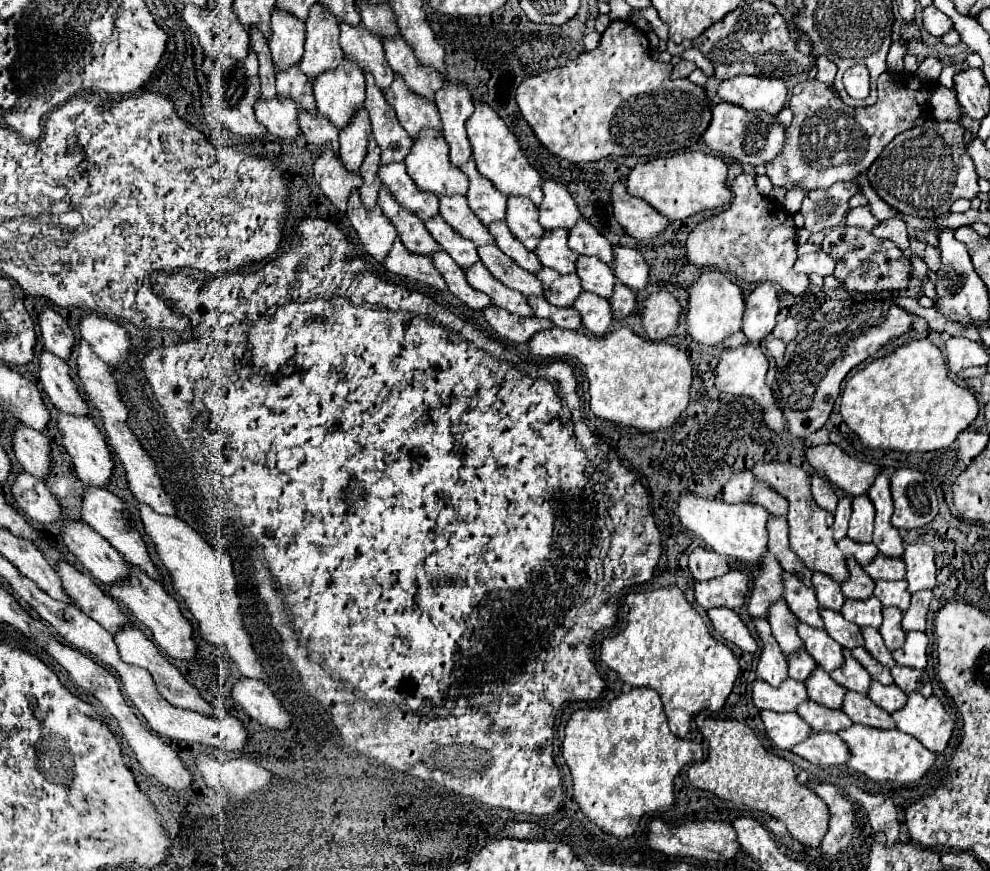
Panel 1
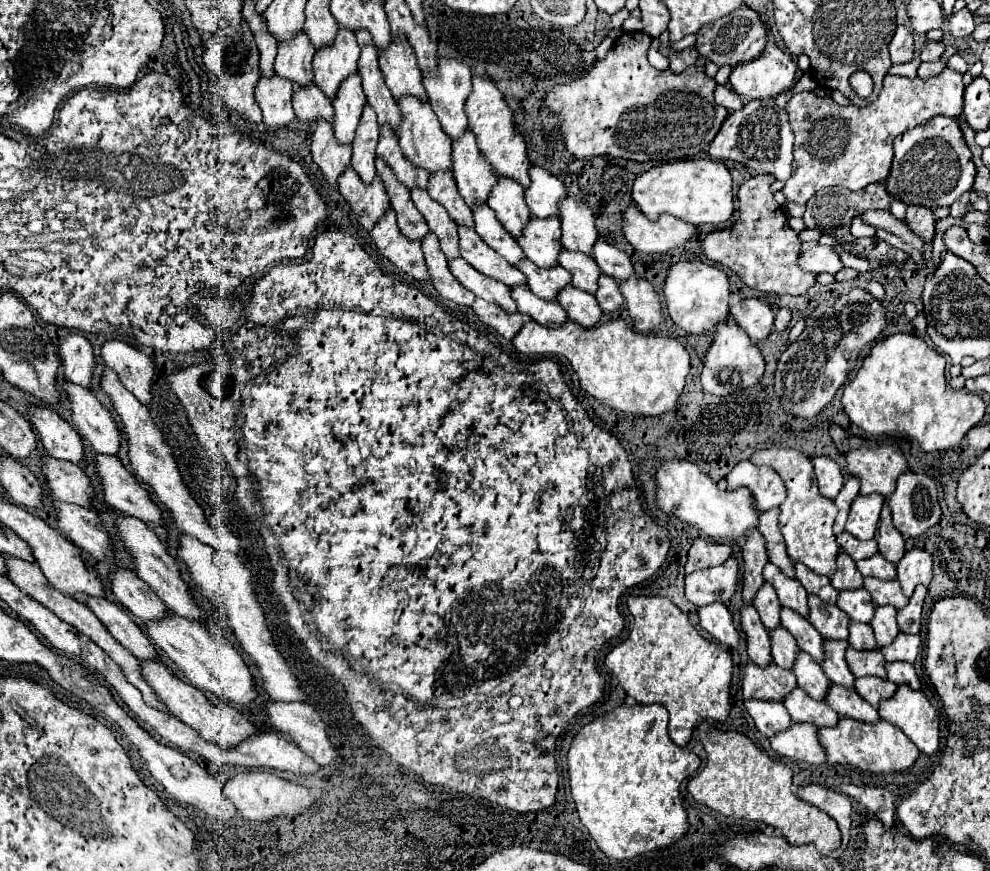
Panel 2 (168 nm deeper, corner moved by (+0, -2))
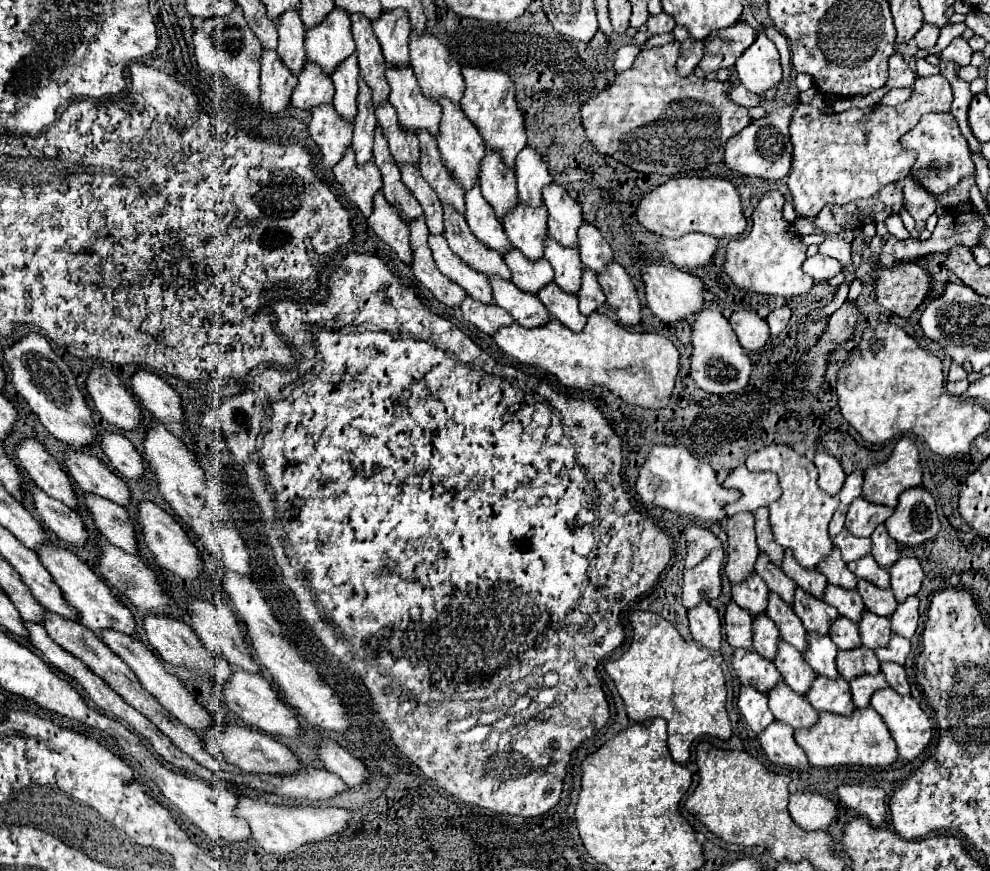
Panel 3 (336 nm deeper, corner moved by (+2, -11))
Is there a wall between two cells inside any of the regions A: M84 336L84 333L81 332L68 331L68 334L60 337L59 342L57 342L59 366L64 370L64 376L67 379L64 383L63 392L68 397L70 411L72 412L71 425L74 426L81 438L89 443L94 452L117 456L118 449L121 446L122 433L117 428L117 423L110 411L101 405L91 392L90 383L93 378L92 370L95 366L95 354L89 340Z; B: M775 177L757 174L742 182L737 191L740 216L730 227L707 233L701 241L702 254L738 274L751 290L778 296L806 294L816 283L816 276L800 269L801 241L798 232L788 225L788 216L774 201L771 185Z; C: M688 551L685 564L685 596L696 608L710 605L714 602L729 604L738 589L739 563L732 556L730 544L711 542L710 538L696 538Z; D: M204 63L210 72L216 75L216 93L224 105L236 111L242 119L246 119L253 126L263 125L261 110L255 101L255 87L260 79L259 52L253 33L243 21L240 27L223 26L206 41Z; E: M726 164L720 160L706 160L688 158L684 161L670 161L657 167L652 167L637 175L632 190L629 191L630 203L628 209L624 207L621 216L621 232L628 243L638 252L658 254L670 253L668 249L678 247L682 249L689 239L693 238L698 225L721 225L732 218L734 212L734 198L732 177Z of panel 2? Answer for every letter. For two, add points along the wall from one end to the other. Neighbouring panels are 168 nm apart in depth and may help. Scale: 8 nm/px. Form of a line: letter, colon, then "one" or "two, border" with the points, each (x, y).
A: two, border (67, 380), (79, 385), (90, 390)
B: one
C: two, border (731, 556), (720, 564), (705, 569), (693, 570), (687, 574)
D: one
E: two, border (630, 202), (634, 203), (647, 218), (656, 219), (663, 213), (668, 213), (696, 226)

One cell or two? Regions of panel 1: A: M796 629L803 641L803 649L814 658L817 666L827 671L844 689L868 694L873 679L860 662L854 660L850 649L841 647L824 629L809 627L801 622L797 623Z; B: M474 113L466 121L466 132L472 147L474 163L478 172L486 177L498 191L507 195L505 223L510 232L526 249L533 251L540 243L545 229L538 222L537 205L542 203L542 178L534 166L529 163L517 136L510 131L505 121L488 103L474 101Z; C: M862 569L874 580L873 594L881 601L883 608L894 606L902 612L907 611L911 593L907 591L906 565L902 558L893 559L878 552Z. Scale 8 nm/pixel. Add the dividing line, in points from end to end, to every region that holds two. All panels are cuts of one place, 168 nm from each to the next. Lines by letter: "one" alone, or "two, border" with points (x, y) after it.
A: two, border (843, 648), (841, 650), (843, 662), (829, 673)
B: two, border (507, 196), (525, 196), (536, 206)
C: two, border (904, 579), (878, 579), (875, 582)

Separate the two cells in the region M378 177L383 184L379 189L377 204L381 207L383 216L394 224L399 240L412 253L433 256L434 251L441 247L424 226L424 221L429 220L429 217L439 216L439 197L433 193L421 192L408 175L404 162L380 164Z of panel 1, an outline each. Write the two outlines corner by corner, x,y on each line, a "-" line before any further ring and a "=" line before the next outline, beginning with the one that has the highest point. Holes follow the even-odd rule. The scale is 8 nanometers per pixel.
404,162
380,164
379,180
390,189
391,196
409,212
415,213
423,221
439,216
439,197
433,193
421,192
408,175
=
384,184
379,189
377,204
381,207
383,216
394,224
399,240
408,251
433,256
434,251
441,249
440,244
432,238
424,226
423,219
419,219
415,213
398,204
395,197
391,196
390,189

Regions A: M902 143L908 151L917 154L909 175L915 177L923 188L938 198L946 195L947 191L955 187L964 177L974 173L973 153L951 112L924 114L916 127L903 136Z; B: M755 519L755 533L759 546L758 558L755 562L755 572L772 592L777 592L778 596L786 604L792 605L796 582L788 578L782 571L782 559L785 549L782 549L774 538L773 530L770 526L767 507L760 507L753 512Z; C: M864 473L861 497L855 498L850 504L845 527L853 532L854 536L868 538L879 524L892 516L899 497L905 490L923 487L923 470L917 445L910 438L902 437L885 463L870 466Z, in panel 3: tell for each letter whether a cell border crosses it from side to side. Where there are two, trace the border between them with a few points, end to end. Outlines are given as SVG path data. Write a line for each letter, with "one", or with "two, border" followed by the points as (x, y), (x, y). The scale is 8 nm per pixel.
A: one
B: two, border (759, 551), (762, 551), (780, 566)
C: two, border (861, 497), (872, 502), (882, 503), (893, 509)

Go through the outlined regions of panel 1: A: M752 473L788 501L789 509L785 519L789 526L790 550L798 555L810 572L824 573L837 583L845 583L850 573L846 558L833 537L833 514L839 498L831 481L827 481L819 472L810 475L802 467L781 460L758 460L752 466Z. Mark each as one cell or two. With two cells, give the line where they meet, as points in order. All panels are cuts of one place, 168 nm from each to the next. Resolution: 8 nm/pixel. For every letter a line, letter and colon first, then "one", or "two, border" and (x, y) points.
A: two, border (811, 475), (810, 491), (813, 500), (832, 514)

